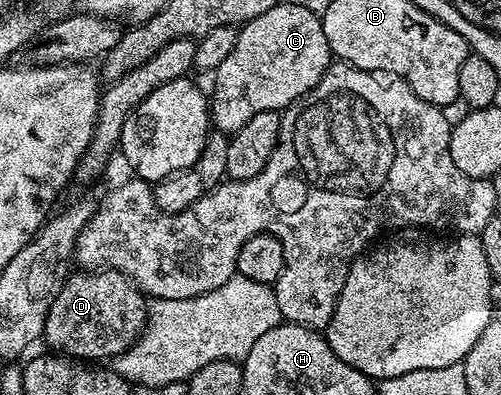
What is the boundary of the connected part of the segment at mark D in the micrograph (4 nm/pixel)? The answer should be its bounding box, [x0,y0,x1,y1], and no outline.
[42,269,147,363]

